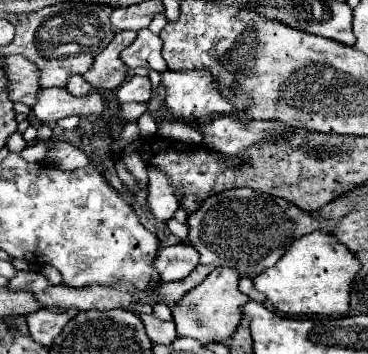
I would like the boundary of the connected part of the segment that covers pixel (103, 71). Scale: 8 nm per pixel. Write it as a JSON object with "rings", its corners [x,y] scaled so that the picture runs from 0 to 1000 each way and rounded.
{"rings":[[[329,88],[307,116],[258,161],[253,189],[226,212],[258,251],[318,251],[351,212],[351,189],[329,172],[329,144],[367,116],[367,88]]]}

